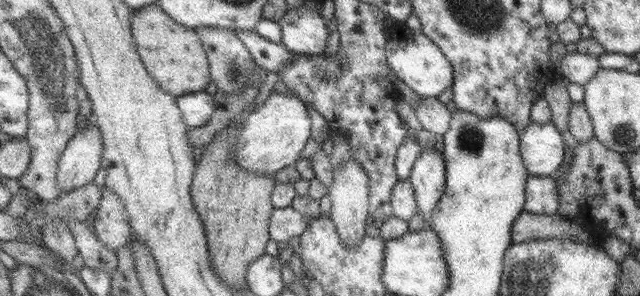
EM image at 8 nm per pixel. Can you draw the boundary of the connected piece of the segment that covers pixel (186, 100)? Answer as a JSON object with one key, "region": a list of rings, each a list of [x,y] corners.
{"region":[[[199,91],[178,97],[186,125],[191,128],[205,127],[214,118],[218,107],[218,97]]]}

